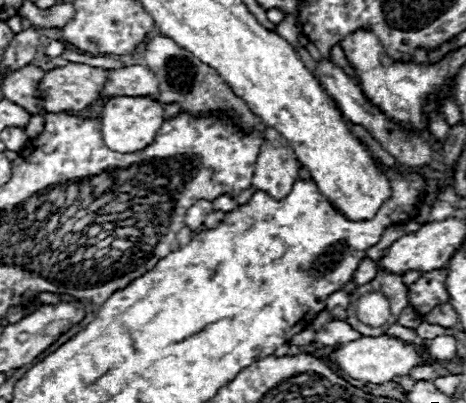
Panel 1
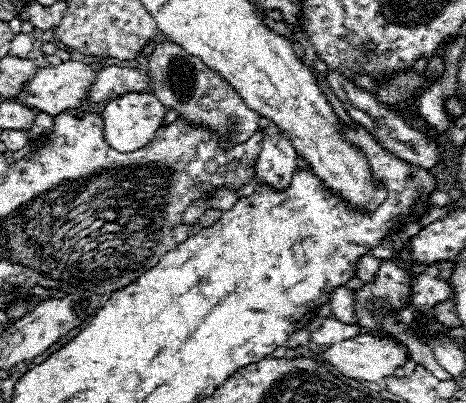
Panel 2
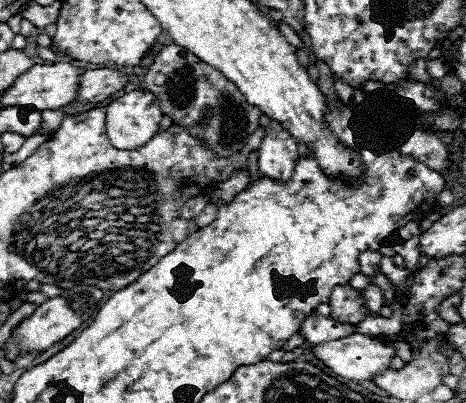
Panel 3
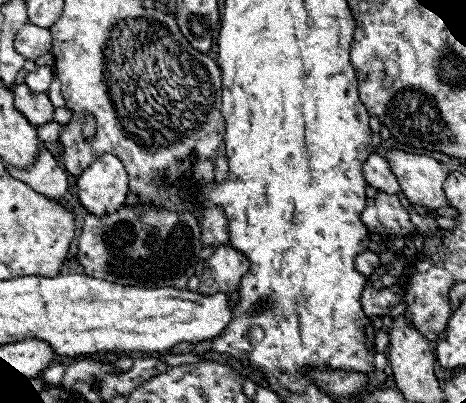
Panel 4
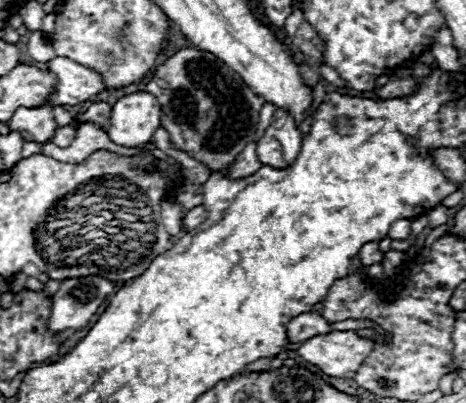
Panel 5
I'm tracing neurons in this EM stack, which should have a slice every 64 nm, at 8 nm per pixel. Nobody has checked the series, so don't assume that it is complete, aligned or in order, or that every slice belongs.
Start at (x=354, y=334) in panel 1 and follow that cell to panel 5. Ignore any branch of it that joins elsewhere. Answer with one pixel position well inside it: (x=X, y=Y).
(x=299, y=329)

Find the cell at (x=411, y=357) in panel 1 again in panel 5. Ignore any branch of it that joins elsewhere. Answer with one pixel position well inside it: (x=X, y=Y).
(x=336, y=353)

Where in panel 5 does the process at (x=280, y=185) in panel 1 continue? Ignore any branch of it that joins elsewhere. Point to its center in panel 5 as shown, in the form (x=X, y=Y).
(x=282, y=142)

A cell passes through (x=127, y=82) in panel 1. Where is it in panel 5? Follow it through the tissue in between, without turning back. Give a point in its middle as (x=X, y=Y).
(x=76, y=84)

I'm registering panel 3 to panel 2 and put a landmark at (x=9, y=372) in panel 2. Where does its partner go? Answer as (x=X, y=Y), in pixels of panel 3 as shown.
(x=9, y=372)

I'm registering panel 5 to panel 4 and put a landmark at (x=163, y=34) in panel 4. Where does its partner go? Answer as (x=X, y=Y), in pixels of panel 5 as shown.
(x=64, y=267)

